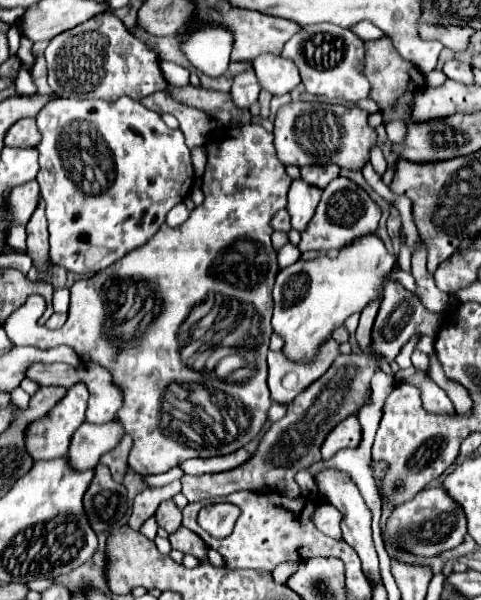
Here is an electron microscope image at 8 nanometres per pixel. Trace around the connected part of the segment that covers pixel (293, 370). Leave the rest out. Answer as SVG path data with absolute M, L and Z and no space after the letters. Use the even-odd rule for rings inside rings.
M330 339L318 359L314 363L302 365L302 363L292 363L286 357L280 359L278 351L268 353L268 387L272 393L274 403L288 405L298 393L302 393L308 385L312 385L318 377L322 377L328 367L334 363L334 359L340 355L340 343ZM288 365L288 371L286 371Z

